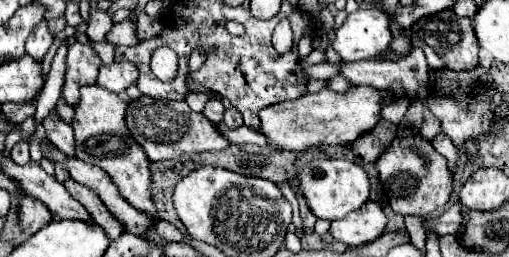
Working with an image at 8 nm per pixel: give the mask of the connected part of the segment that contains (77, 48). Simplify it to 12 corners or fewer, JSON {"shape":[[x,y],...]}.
{"shape":[[89,44],[69,46],[61,96],[77,104],[81,86],[97,82],[101,58]]}

